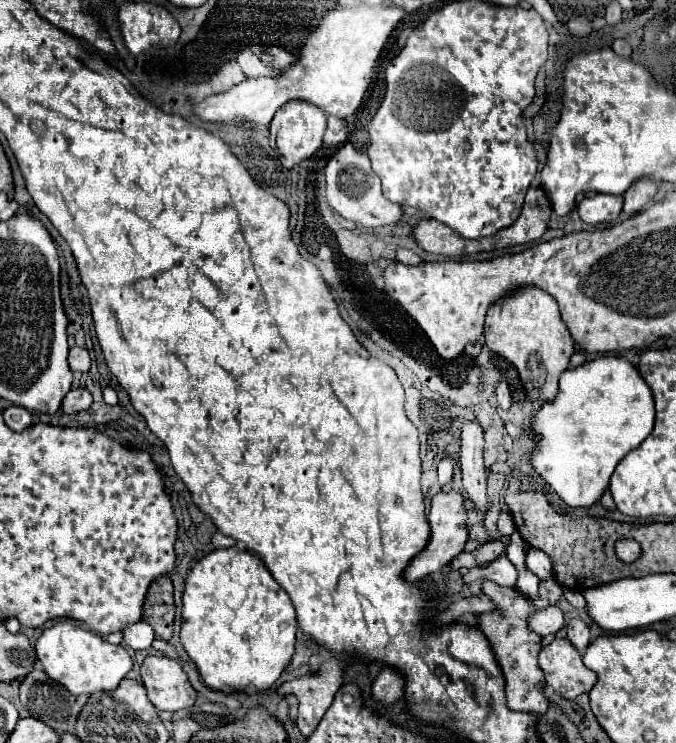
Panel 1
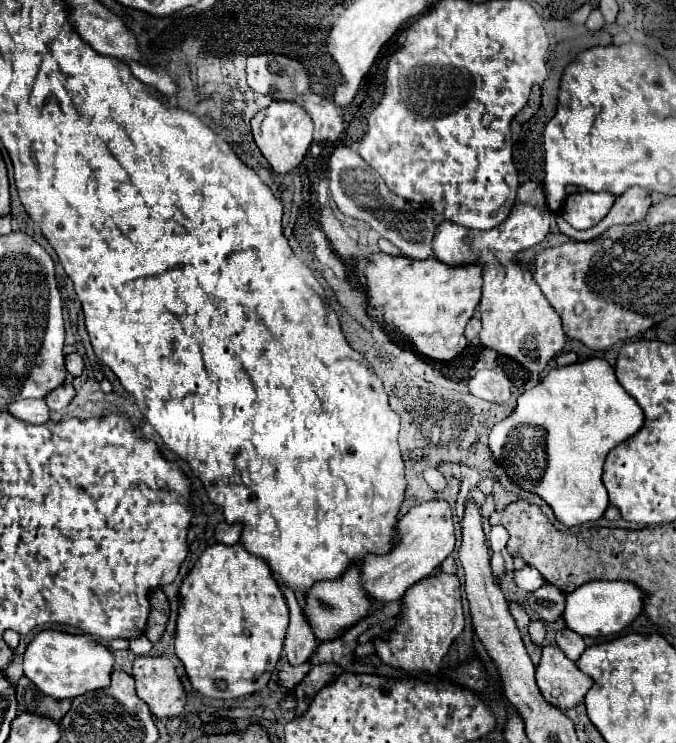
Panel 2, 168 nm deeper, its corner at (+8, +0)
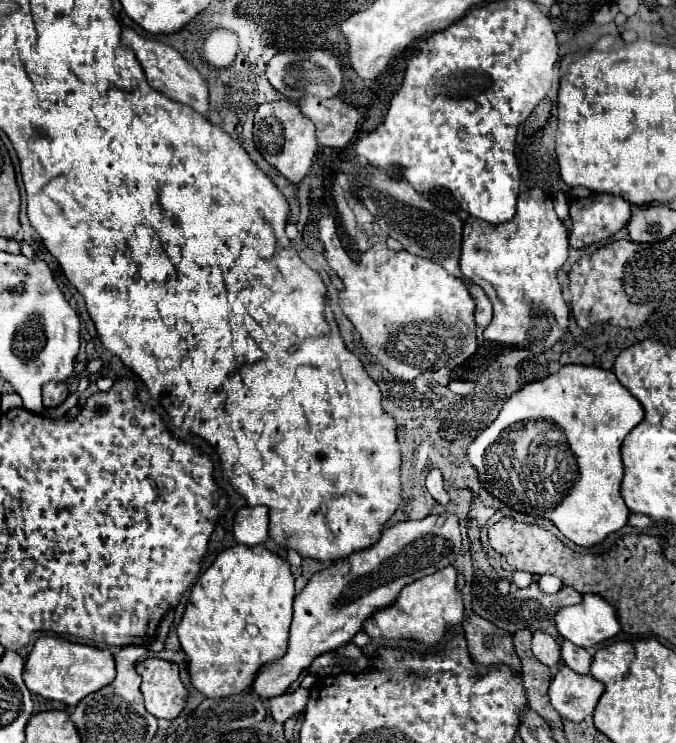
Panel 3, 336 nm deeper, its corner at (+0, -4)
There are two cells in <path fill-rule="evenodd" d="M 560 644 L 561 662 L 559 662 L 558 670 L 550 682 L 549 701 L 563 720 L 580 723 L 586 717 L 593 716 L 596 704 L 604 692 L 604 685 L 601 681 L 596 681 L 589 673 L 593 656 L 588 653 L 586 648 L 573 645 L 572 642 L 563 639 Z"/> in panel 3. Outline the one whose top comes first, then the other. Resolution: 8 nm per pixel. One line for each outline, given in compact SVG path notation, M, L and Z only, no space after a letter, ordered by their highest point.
M561 640L561 662L579 674L588 674L593 661L593 656L586 648L573 645L572 642Z
M559 662L557 668L548 690L553 709L563 720L576 723L593 716L604 692L603 683L596 681L590 673L576 673L563 662Z

